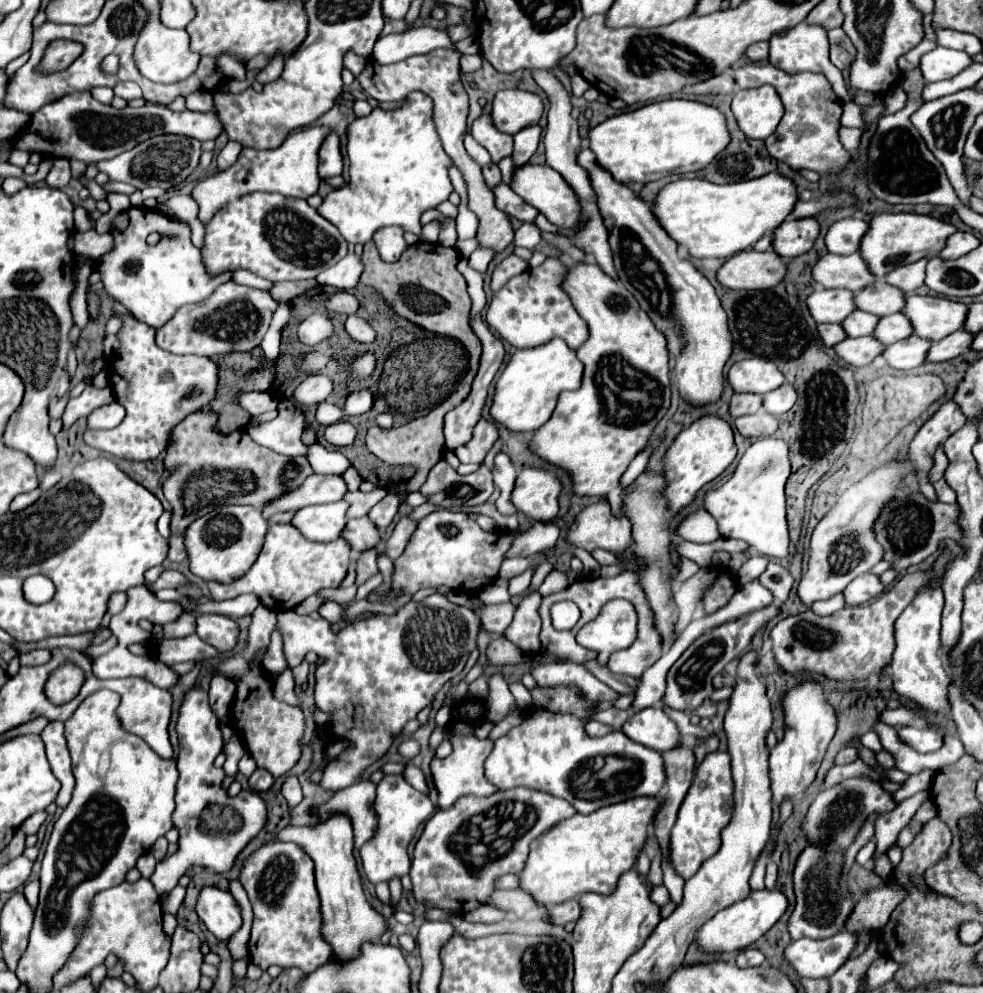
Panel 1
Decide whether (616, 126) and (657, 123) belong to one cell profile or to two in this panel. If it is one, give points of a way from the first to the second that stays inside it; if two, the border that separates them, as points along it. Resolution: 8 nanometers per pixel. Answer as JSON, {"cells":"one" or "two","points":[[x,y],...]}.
{"cells":"one","points":[[639,134]]}

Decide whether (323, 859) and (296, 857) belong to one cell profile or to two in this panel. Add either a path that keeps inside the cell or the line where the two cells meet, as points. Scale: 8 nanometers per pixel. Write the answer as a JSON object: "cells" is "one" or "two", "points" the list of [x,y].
{"cells":"two","points":[[272,840],[295,842],[314,861],[315,883],[320,899],[322,919],[321,935],[324,939]]}

